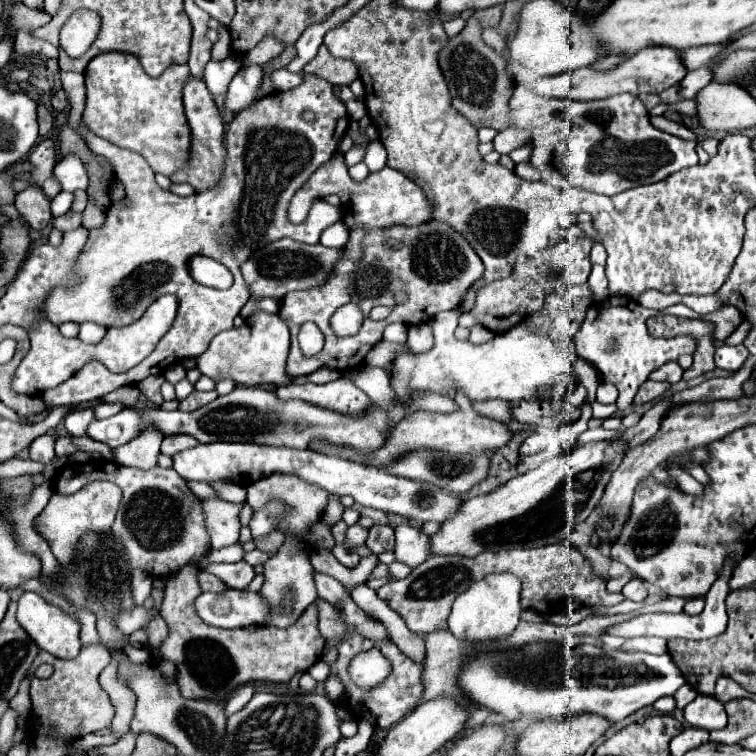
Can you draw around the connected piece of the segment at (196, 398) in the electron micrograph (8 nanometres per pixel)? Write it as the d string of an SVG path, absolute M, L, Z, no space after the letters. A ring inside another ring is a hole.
M213 390L213 392L193 392L191 396L187 396L185 400L181 400L179 402L179 410L187 410L187 412L191 412L191 410L195 410L195 408L201 408L201 406L205 406L207 402L211 402L211 400L215 400L217 398L217 392Z

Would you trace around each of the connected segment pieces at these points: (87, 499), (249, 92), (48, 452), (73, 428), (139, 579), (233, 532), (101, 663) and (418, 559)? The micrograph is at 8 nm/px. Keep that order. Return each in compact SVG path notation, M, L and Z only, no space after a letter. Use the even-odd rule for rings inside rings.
M91 482L83 486L77 494L71 494L71 496L53 494L45 510L35 518L35 528L51 544L51 550L55 558L59 560L59 564L69 564L75 556L75 544L81 540L81 536L85 536L87 532L99 532L99 534L107 532L109 534L119 502L121 502L119 486L111 482Z
M243 64L241 70L235 74L235 78L229 84L229 92L227 92L227 100L225 100L227 110L235 112L235 110L247 106L259 92L261 76L263 76L261 66Z
M43 434L43 436L39 436L39 438L29 446L29 458L45 465L42 475L47 480L51 480L56 474L56 469L53 465L53 460L55 460L53 442L55 442L55 438L53 438L51 434Z
M79 408L79 410L73 410L73 412L69 412L65 416L65 428L73 436L85 436L87 434L87 426L93 420L95 420L93 408Z
M131 570L131 592L133 592L133 600L137 606L143 606L145 598L151 592L151 586L153 586L153 578L147 572Z
M219 498L203 500L203 514L207 532L211 536L211 548L219 550L239 542L239 512L243 504L231 504Z
M85 646L79 656L73 660L59 660L47 652L39 652L33 660L31 672L41 664L51 664L53 674L49 678L31 678L31 726L37 736L51 736L55 732L57 738L75 740L77 736L103 730L111 724L115 708L107 696L107 692L99 686L97 676L109 664L111 654L103 646Z
M409 522L395 526L395 556L403 564L419 566L429 556L429 536Z

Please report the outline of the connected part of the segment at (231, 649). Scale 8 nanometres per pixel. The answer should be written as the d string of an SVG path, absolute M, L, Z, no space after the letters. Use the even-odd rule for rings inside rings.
M195 564L183 566L179 576L173 574L165 586L165 600L161 606L161 618L169 626L169 634L163 640L159 652L163 660L177 666L177 686L181 696L197 700L225 702L229 694L247 682L289 682L295 674L313 666L325 646L325 638L317 628L317 608L311 604L303 616L289 628L275 626L249 626L223 630L207 626L195 612L193 600L201 594L197 584L199 568Z

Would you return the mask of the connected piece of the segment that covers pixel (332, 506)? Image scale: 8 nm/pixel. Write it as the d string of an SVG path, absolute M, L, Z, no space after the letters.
M330 495L328 505L325 509L325 513L322 516L322 520L330 527L342 519L344 512L343 507L339 502L340 497L337 495Z

